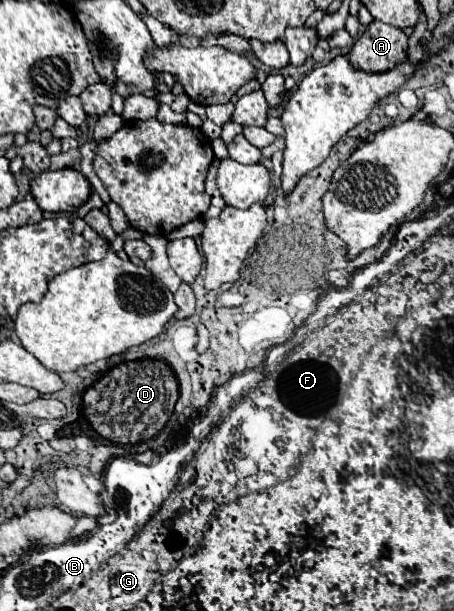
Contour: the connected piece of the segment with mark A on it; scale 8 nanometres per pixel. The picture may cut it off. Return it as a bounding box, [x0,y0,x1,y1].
[350,20,408,72]

